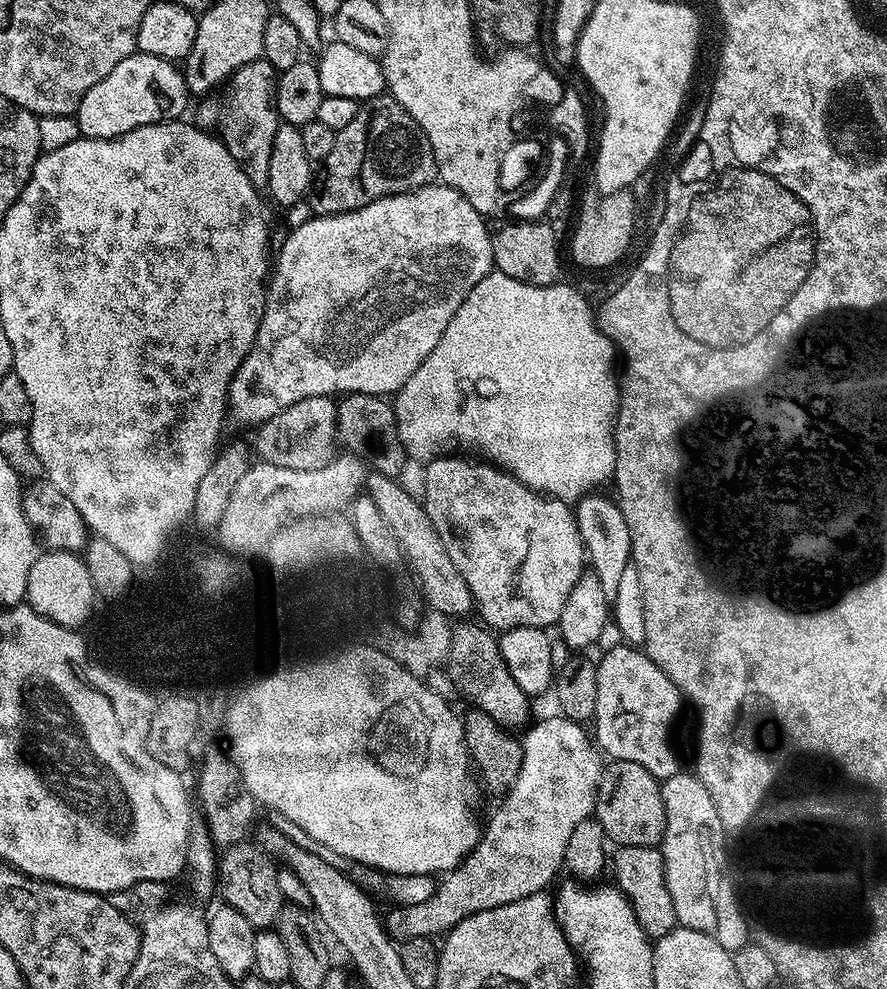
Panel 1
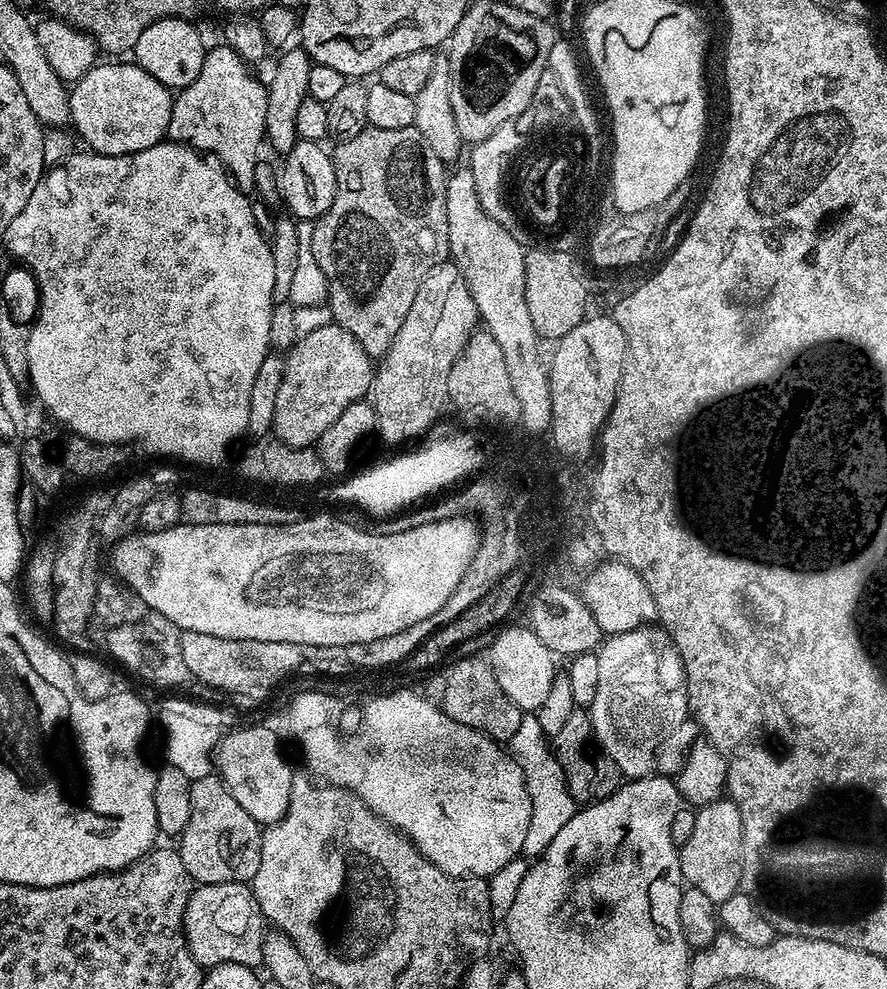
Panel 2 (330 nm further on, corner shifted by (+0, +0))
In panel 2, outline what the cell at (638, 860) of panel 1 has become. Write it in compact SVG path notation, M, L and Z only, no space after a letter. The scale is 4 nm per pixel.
M721 798L711 801L696 812L696 822L694 831L690 838L686 839L684 844L679 845L680 854L680 874L681 877L691 887L702 890L702 894L706 894L708 898L713 900L717 906L722 902L726 902L726 898L730 898L741 887L740 884L740 847L745 847L744 839L744 820L740 816L738 806L732 803L731 799Z

